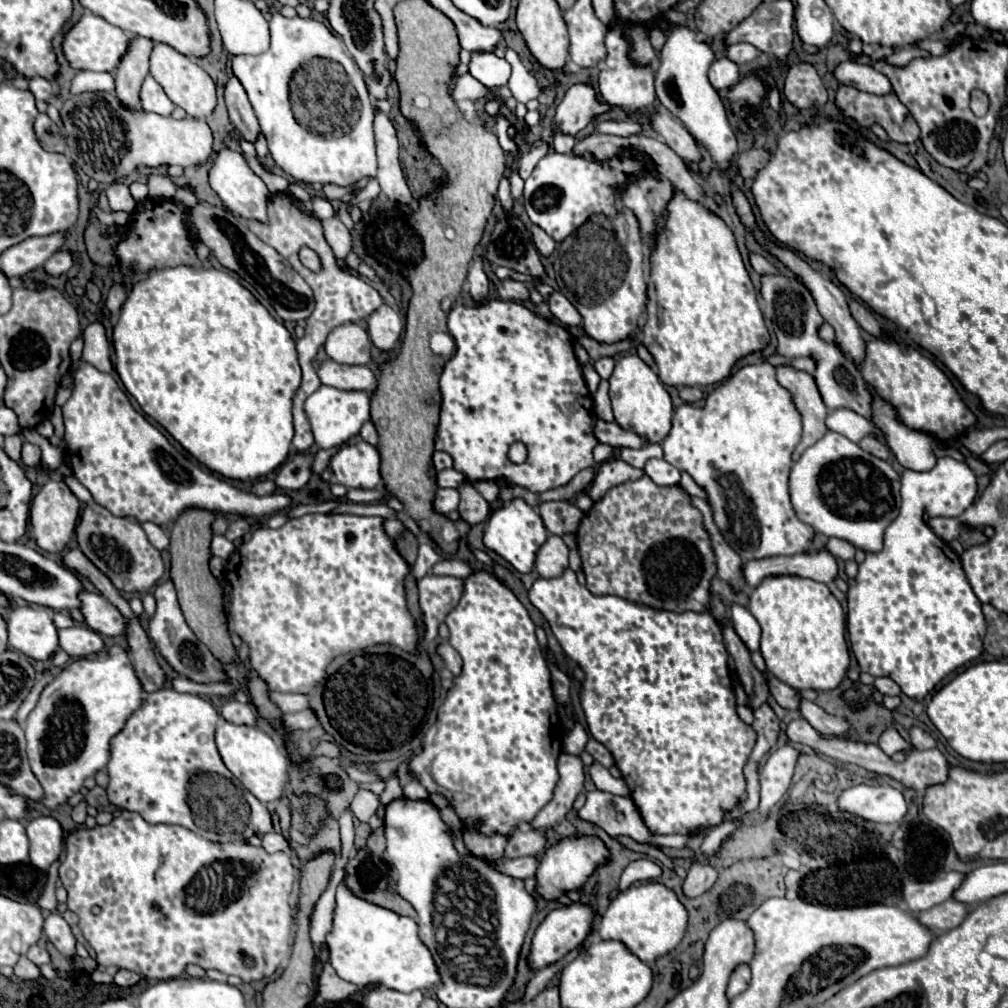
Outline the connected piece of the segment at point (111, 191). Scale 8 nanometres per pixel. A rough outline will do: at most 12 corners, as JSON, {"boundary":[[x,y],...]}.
{"boundary":[[108,185],[112,211],[132,213],[136,207],[128,185]]}

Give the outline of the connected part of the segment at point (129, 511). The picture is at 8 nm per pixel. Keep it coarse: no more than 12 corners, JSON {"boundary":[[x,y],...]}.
{"boundary":[[78,361],[66,457],[116,517],[164,527],[188,507],[262,517],[172,447],[112,375]]}

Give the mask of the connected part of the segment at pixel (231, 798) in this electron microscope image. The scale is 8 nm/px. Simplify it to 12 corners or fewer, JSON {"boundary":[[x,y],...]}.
{"boundary":[[148,693],[112,741],[110,803],[216,843],[272,833],[228,775],[216,709]]}

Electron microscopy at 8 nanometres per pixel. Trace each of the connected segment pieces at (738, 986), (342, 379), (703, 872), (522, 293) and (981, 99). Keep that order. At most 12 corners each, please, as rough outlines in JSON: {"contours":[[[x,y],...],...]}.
{"contours":[[[742,963],[730,975],[728,999],[742,993],[750,981],[750,967]],[[332,359],[318,365],[324,385],[336,389],[376,387],[368,367]],[[692,863],[682,883],[688,899],[714,885],[718,869]],[[518,281],[498,285],[500,299],[528,301],[528,289]],[[982,91],[972,95],[972,111],[986,115],[988,97]]]}

